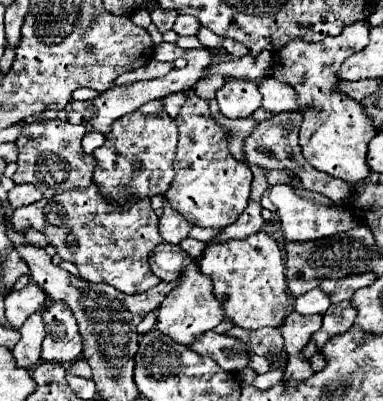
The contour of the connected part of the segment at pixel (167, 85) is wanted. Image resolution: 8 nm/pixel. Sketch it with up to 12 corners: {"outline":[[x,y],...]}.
{"outline":[[184,49],[188,65],[164,77],[110,87],[92,101],[72,99],[102,135],[144,103],[192,89],[212,63],[208,49]]}

